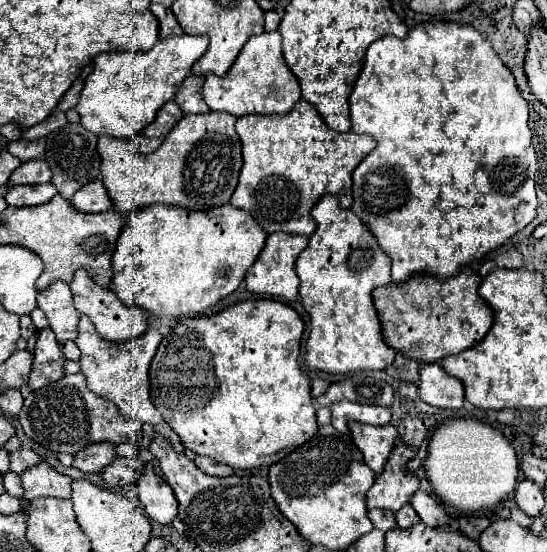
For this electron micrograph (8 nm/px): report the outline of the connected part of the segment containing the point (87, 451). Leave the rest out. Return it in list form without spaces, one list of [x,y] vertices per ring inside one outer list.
[[[94,443],[90,447],[84,447],[76,455],[72,467],[82,473],[102,473],[102,469],[108,467],[112,459],[116,459],[116,451],[112,443]]]

